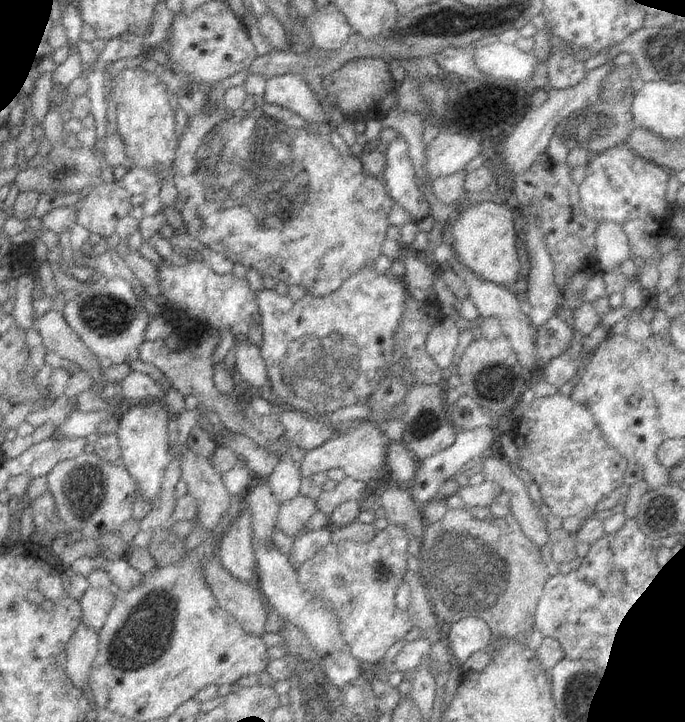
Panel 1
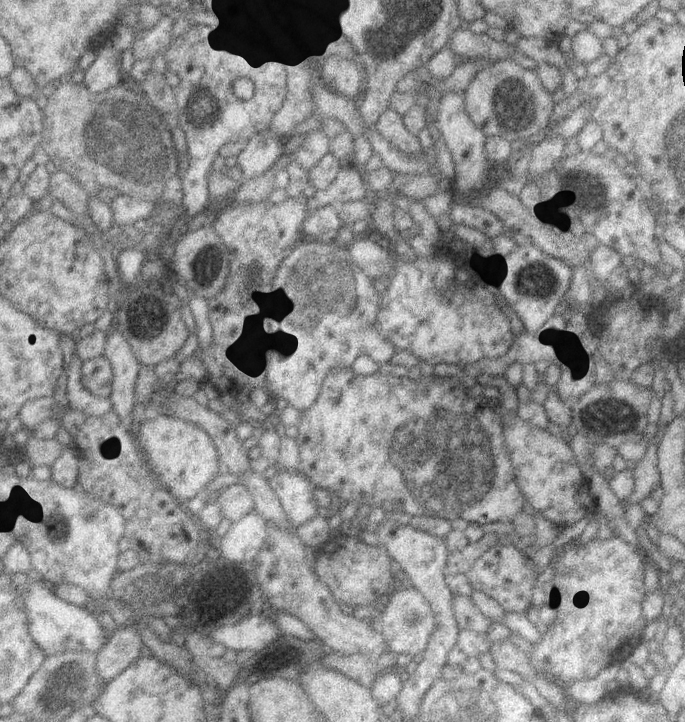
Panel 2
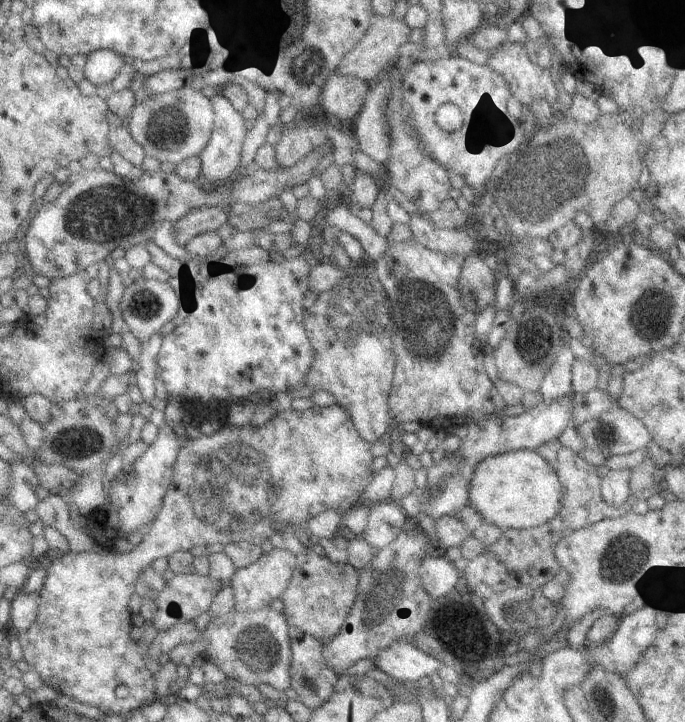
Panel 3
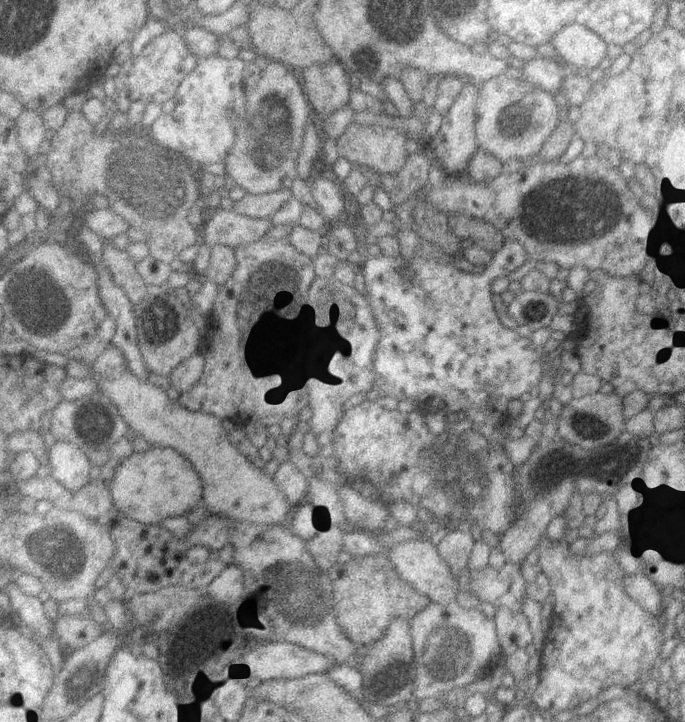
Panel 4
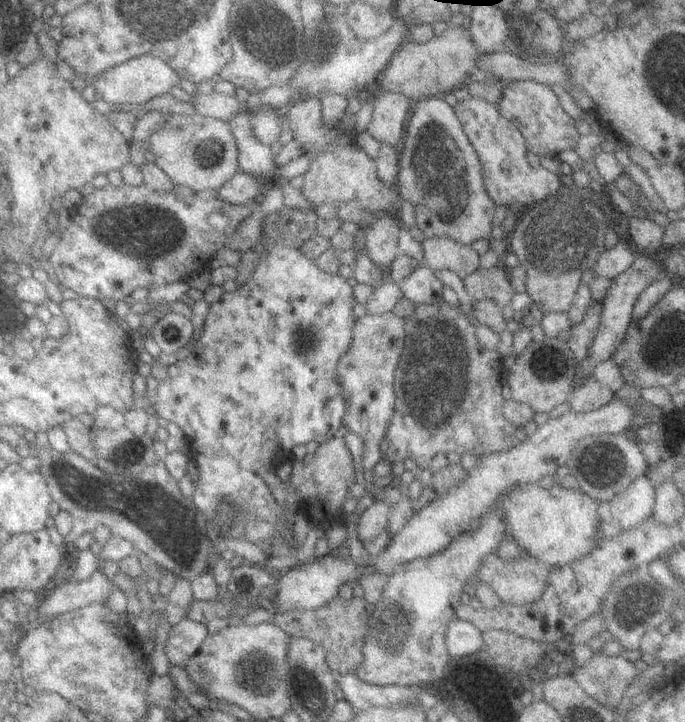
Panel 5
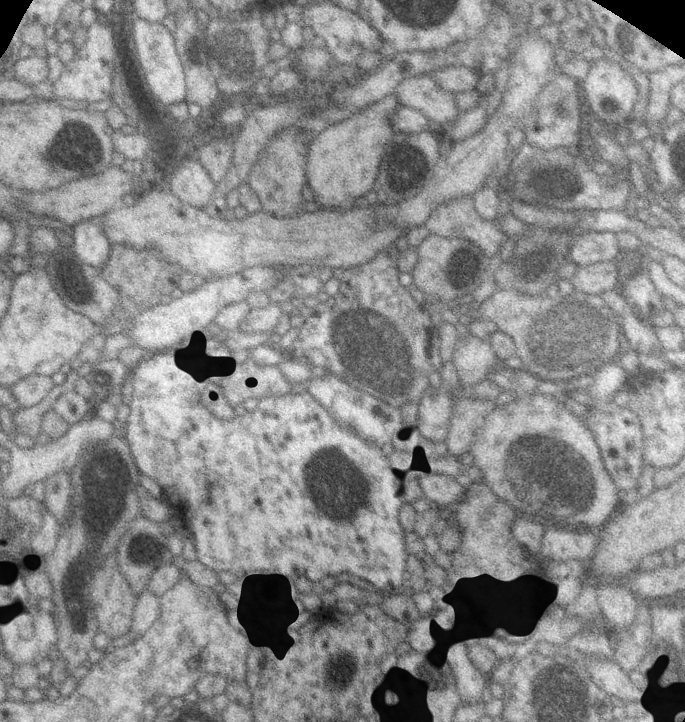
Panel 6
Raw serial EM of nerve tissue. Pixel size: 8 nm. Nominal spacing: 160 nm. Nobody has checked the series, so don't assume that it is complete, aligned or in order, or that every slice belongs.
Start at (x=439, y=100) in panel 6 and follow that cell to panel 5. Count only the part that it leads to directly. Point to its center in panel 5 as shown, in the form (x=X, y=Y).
(x=668, y=505)

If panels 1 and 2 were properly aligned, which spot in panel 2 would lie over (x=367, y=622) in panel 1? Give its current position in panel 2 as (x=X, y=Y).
(x=202, y=61)

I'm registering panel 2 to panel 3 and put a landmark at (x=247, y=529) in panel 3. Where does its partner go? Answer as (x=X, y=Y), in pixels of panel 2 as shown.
(x=431, y=499)

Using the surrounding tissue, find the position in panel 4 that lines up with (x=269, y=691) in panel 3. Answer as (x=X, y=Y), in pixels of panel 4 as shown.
(x=428, y=699)

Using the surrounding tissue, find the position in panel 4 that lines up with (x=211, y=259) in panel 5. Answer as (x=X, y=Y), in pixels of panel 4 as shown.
(x=496, y=238)

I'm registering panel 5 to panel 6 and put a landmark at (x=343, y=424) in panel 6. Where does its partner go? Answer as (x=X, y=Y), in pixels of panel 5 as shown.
(x=357, y=362)

